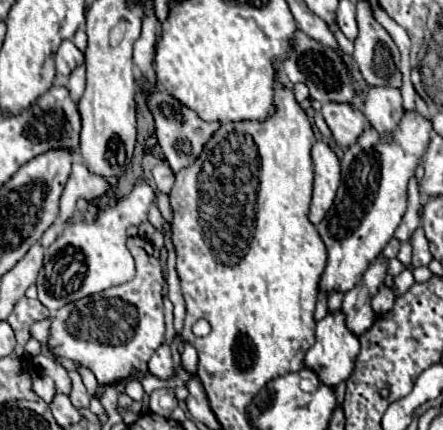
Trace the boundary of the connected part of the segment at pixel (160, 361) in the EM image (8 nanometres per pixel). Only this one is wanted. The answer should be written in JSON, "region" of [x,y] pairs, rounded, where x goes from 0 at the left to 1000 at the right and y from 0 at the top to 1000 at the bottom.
{"region":[[[366,802],[352,812],[343,835],[334,840],[334,867],[357,881],[384,881],[393,872],[393,844],[388,844],[388,821],[379,802]]]}

